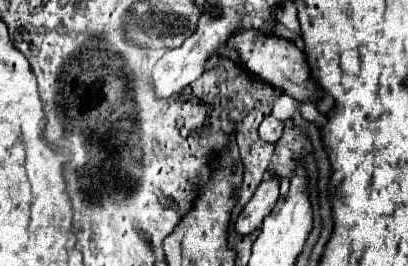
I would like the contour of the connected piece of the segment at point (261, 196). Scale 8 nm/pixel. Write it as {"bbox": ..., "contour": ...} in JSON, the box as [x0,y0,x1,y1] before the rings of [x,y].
{"bbox":[235,178,279,236],"contour":[[[279,178],[261,182],[259,188],[255,190],[255,196],[241,210],[241,214],[235,222],[235,232],[241,236],[247,236],[247,234],[259,230],[263,224],[263,218],[275,208],[277,200],[279,200]]]}

